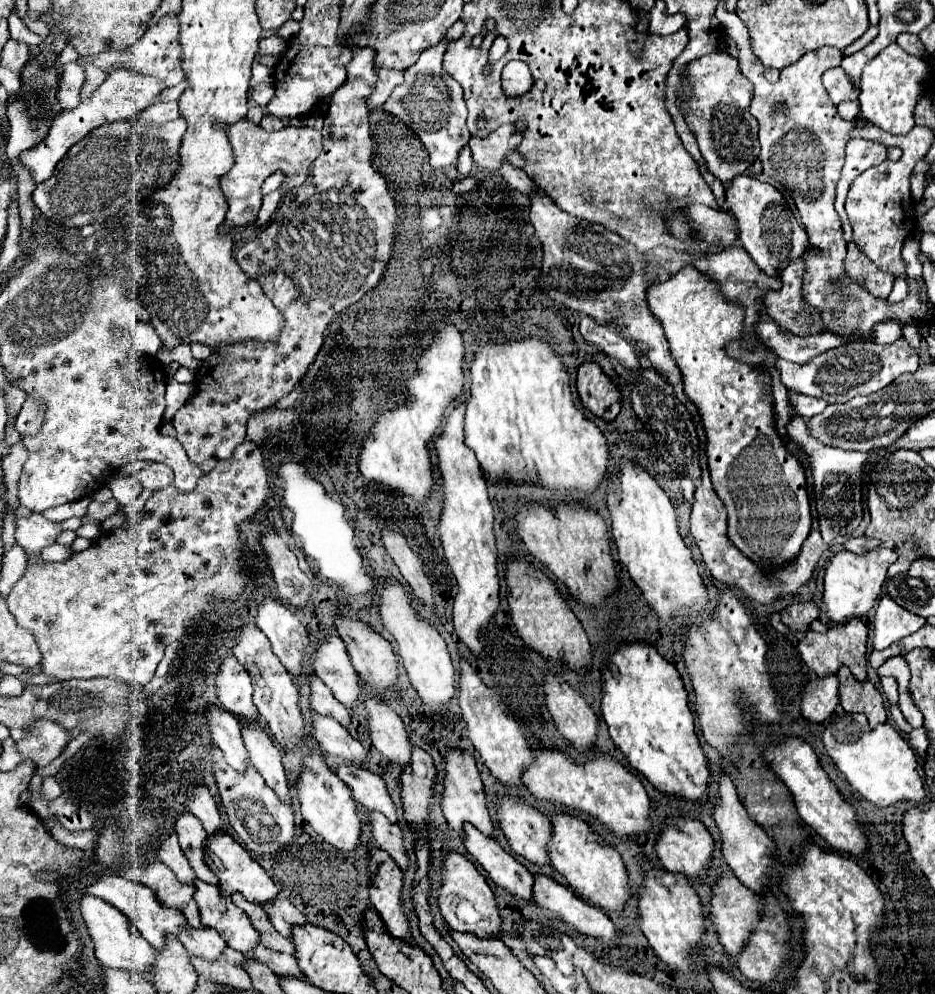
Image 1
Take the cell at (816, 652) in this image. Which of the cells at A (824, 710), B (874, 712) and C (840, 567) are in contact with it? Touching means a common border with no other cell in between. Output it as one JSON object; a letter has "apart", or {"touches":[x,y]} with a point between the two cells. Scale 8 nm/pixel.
{"A":{"touches":[827,675]},"B":{"touches":[851,673]},"C":{"touches":[846,621]}}

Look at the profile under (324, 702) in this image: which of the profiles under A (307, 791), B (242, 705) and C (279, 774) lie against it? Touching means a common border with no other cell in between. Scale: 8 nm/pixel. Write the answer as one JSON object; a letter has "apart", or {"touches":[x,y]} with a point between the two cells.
{"A":"apart","B":"apart","C":"apart"}

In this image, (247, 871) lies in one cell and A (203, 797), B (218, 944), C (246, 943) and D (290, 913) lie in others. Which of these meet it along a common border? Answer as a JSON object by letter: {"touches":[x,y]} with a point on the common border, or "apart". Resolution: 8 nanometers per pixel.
{"A":{"touches":[217,834]},"B":"apart","C":{"touches":[222,893]},"D":{"touches":[271,901]}}

